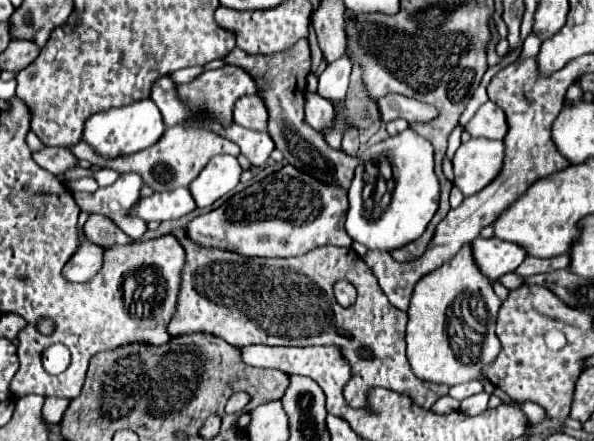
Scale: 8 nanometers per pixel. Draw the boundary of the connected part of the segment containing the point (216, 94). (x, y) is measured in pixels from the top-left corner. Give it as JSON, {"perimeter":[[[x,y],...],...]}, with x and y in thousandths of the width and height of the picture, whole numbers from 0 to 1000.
{"perimeter":[[[374,150],[367,159],[354,159],[354,163],[343,163],[340,172],[333,172],[327,186],[320,190],[306,190],[300,195],[300,213],[310,231],[316,231],[320,240],[343,240],[350,245],[370,277],[377,281],[387,281],[391,277],[391,245],[394,245],[394,231],[411,218],[411,213],[431,213],[431,204],[424,204],[424,181],[421,172],[401,154],[401,150]]]}

